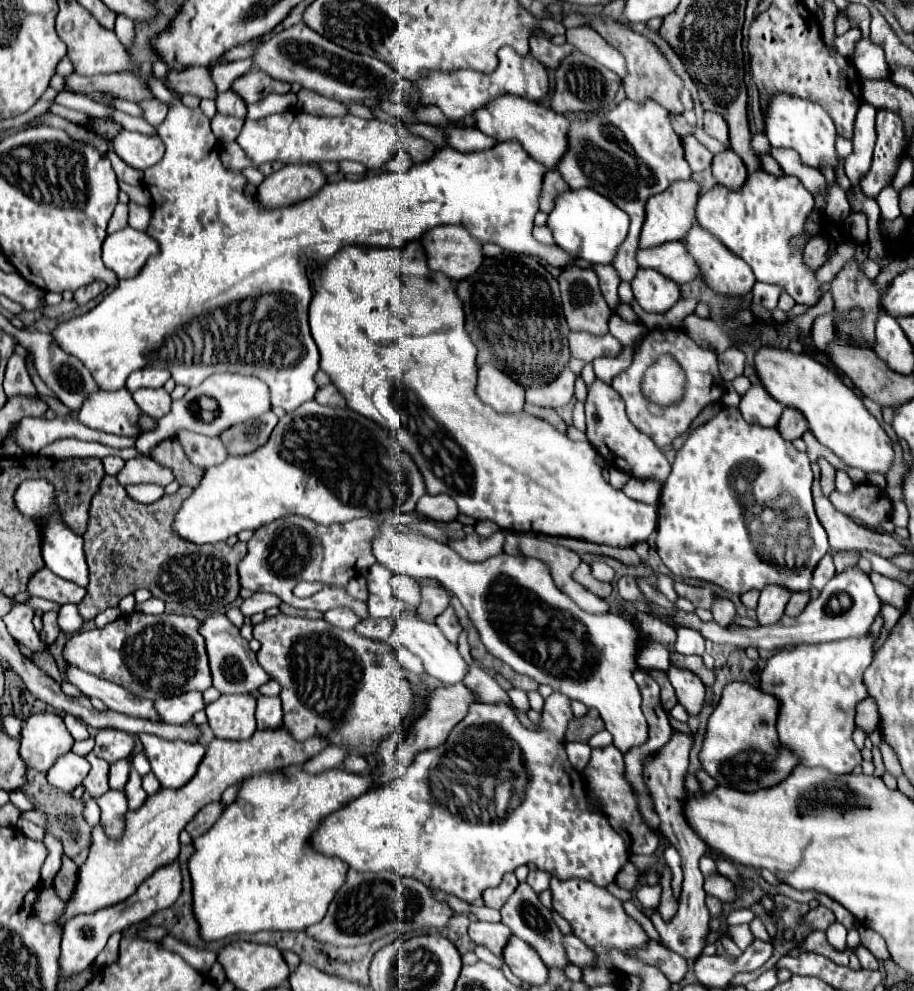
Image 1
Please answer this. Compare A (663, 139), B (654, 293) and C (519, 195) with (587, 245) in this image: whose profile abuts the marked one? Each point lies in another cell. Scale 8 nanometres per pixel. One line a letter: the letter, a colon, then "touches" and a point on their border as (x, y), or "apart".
A: touches (617, 207)
B: apart
C: touches (566, 251)

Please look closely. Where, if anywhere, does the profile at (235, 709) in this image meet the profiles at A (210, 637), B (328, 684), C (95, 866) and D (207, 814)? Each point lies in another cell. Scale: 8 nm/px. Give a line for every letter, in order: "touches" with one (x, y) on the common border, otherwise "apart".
A: touches (236, 693)
B: apart
C: touches (236, 740)
D: apart

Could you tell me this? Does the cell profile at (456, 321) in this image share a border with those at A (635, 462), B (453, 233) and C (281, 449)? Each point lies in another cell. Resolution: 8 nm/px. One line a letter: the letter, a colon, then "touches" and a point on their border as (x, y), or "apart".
A: touches (593, 446)
B: touches (430, 267)
C: touches (395, 441)

